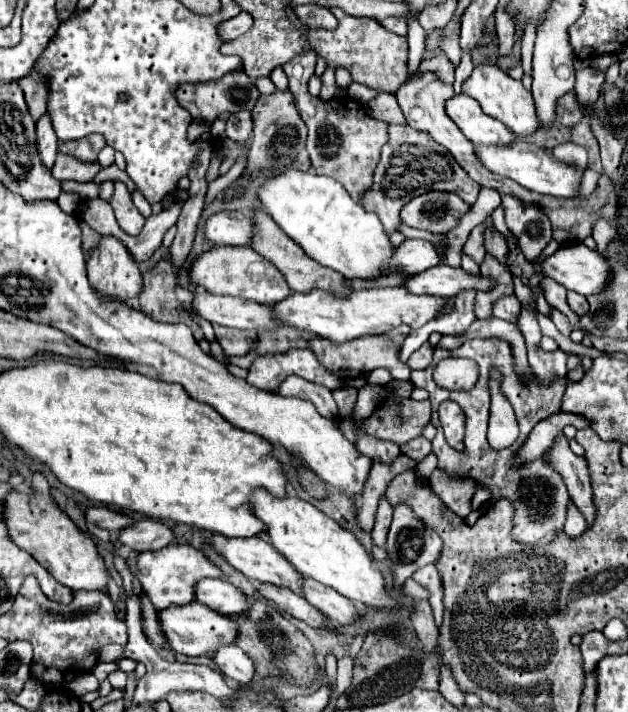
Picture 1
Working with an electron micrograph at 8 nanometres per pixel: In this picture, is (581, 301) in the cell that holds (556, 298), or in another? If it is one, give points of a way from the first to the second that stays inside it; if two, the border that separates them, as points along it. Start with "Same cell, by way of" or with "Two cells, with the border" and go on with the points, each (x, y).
Two cells, with the border (568, 291), (567, 302), (571, 307), (571, 310), (573, 310), (573, 312), (577, 313), (579, 316), (581, 316)

